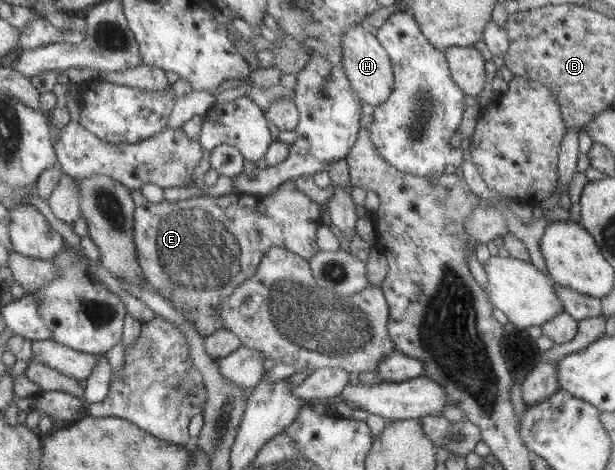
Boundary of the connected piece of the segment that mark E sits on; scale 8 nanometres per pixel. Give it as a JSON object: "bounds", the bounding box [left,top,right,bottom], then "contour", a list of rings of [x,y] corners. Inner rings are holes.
{"bounds":[131,180,322,336],"contour":[[[286,180],[266,195],[241,195],[236,192],[217,197],[192,196],[173,202],[163,200],[159,204],[147,202],[139,189],[131,191],[134,202],[132,235],[140,270],[147,282],[165,300],[169,300],[175,310],[193,317],[192,324],[199,335],[207,336],[221,329],[221,323],[214,316],[218,304],[236,286],[255,274],[268,248],[281,247],[307,261],[318,252],[316,230],[322,224],[318,204],[297,190],[293,181]]]}

